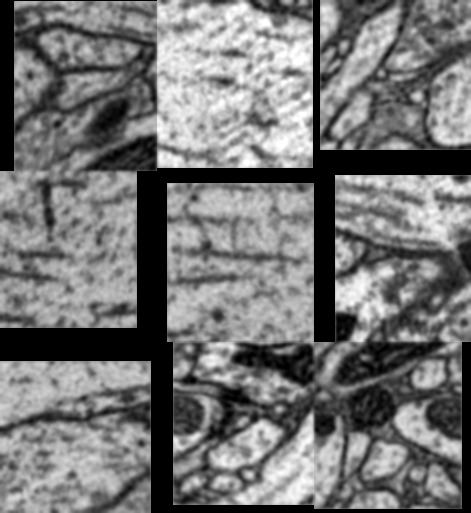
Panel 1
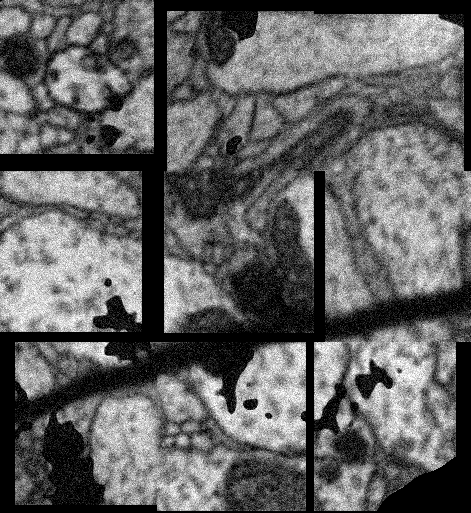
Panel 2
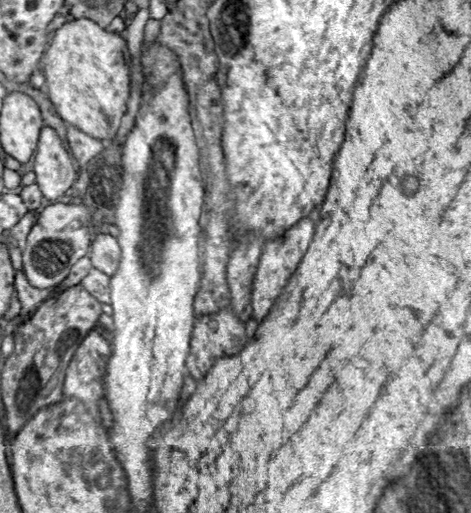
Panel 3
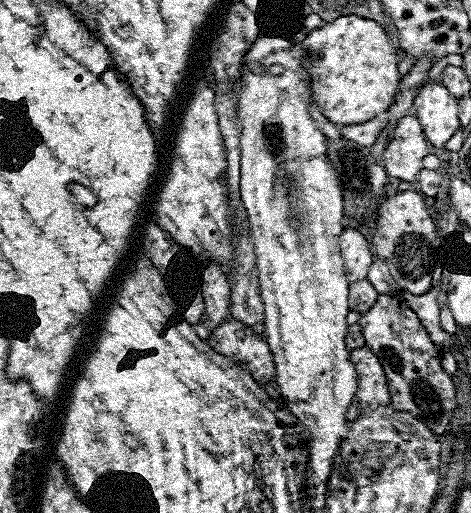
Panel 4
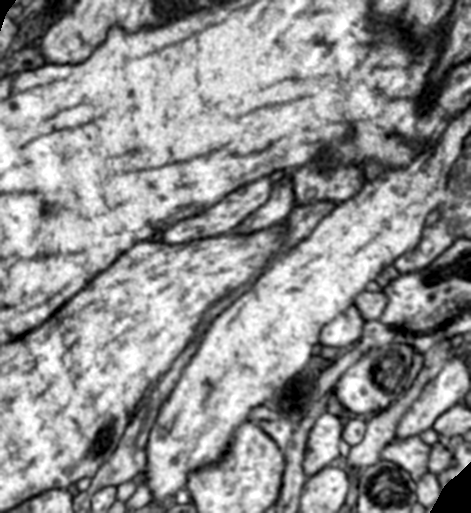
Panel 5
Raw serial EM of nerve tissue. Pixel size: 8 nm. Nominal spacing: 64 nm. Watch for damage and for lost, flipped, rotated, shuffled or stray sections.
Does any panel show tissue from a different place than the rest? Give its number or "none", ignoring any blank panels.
2

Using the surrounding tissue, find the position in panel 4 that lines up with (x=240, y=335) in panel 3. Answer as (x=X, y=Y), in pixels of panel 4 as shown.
(x=215, y=333)

